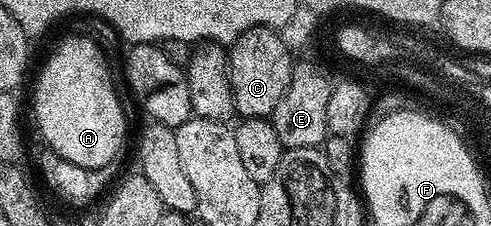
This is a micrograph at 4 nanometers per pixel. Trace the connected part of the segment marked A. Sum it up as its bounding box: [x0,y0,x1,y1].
[35,37,127,167]

